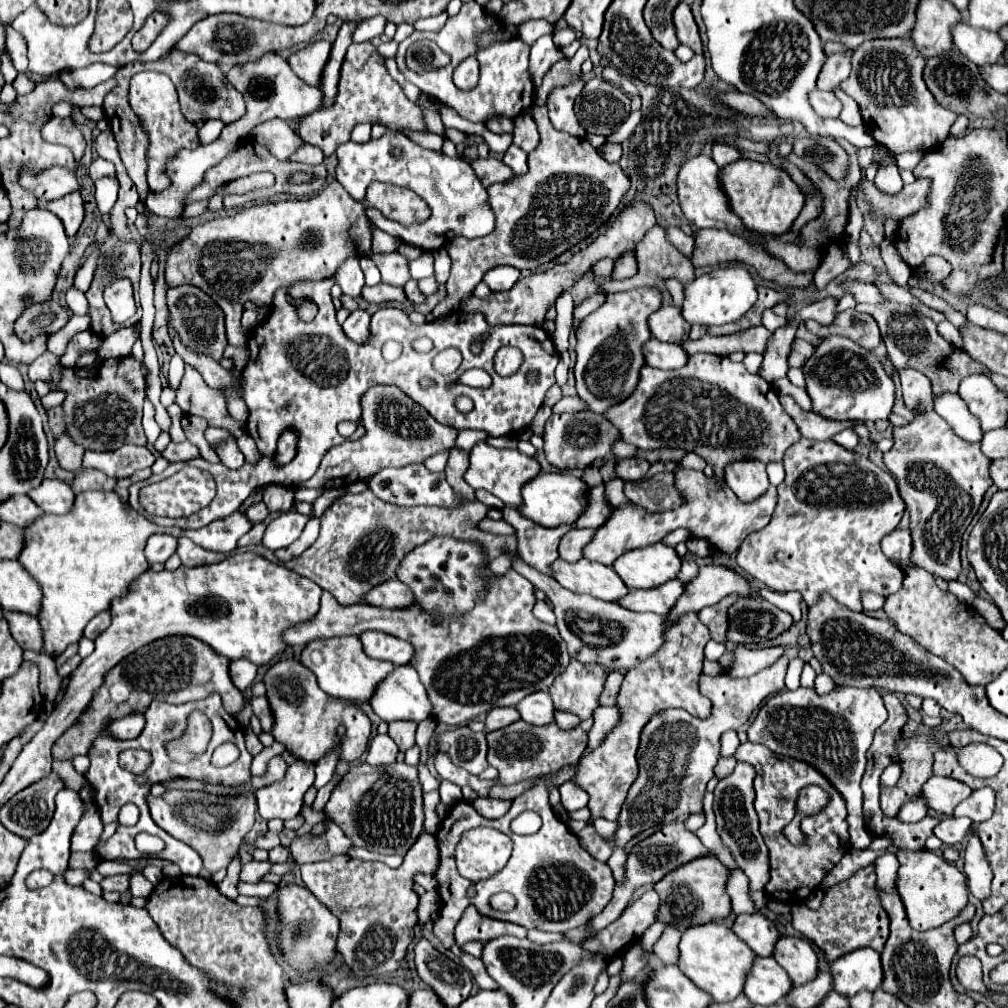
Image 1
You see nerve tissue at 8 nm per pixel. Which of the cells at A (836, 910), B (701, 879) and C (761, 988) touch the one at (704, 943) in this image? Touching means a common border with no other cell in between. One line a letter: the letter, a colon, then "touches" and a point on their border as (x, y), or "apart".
A: apart
B: touches (702, 923)
C: touches (747, 972)

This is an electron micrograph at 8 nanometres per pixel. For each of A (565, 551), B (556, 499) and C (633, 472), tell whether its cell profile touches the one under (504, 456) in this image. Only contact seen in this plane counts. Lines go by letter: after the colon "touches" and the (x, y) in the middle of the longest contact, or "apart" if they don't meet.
A: apart
B: touches (523, 486)
C: apart

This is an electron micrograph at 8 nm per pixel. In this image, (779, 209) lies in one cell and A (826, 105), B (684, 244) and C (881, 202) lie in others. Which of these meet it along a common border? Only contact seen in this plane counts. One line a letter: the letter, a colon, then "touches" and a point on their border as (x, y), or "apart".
A: apart
B: apart
C: apart

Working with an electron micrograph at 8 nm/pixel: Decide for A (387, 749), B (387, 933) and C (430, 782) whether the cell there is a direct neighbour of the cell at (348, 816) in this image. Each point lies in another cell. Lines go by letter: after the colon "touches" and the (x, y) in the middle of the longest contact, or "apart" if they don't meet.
A: touches (379, 765)
B: touches (414, 842)
C: touches (419, 779)

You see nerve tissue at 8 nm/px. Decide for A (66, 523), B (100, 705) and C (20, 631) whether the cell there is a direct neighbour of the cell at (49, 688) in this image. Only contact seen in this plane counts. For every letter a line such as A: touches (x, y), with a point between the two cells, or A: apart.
A: touches (47, 655)
B: apart
C: touches (33, 649)

